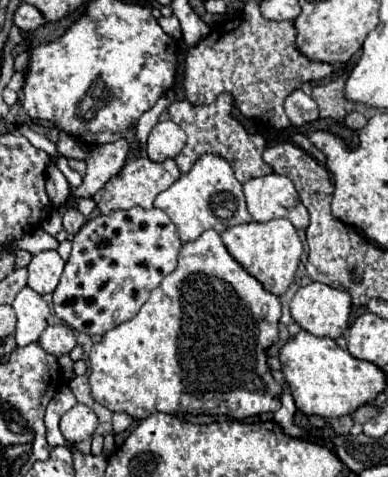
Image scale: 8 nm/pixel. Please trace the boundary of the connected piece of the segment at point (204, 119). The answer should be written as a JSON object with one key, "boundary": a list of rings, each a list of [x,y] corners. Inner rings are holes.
{"boundary":[[[223,93],[215,99],[215,103],[211,105],[191,105],[189,101],[175,101],[171,103],[171,107],[167,109],[171,119],[185,131],[187,135],[187,145],[185,149],[175,157],[177,161],[177,167],[181,173],[189,173],[193,163],[203,157],[205,153],[213,153],[213,155],[219,155],[223,159],[227,159],[227,163],[231,163],[233,171],[235,171],[235,177],[245,183],[253,177],[263,177],[267,173],[273,173],[273,169],[263,163],[261,159],[261,153],[265,151],[265,139],[261,135],[251,135],[243,129],[241,123],[237,123],[231,115],[231,107],[233,107],[233,101],[231,101],[231,95],[229,93]]]}

